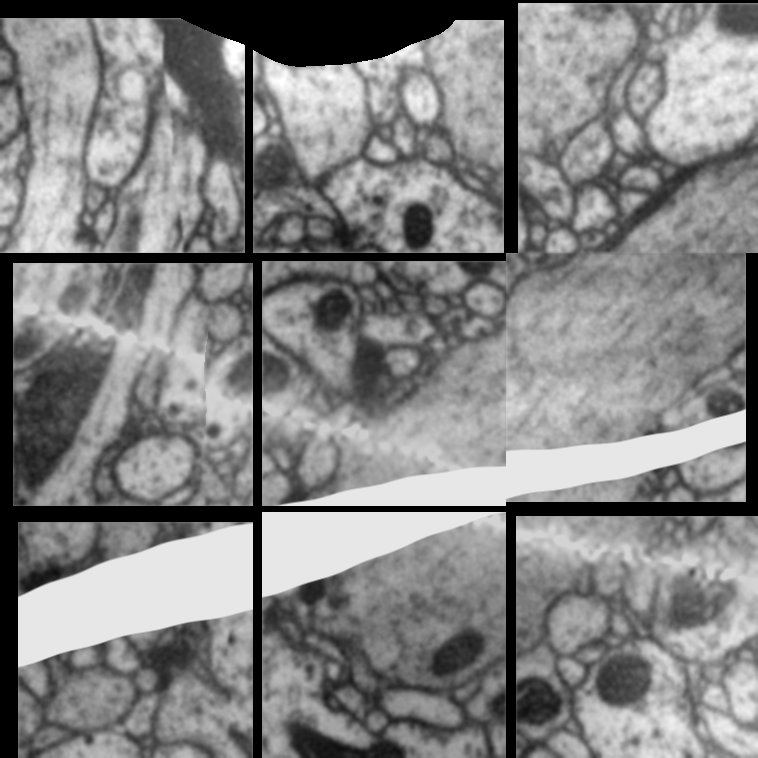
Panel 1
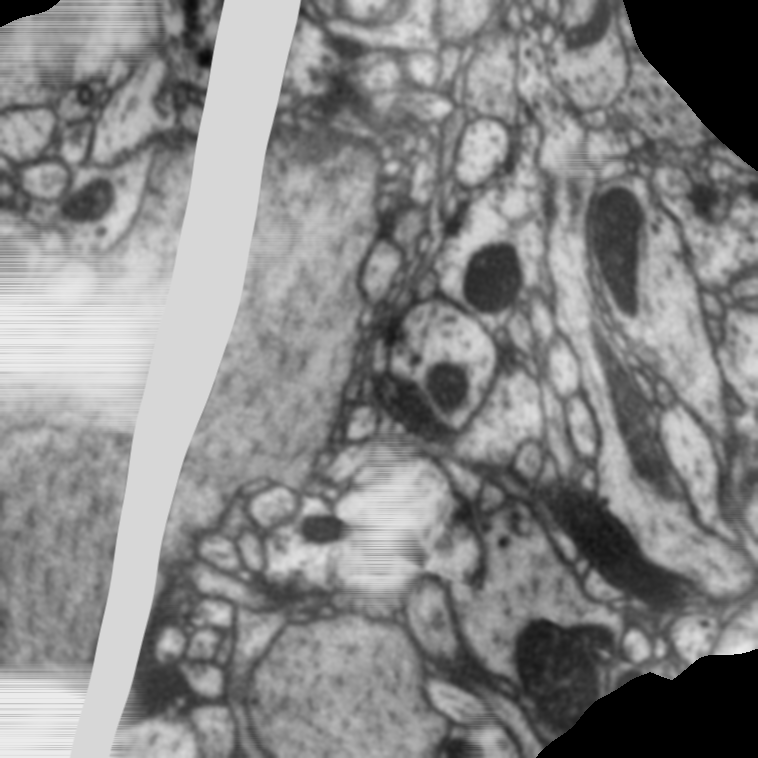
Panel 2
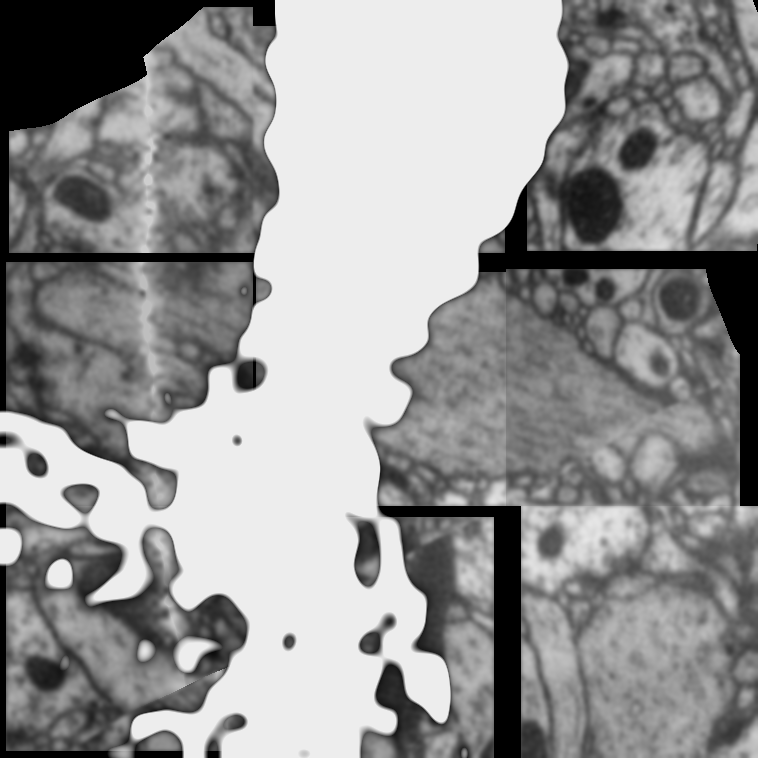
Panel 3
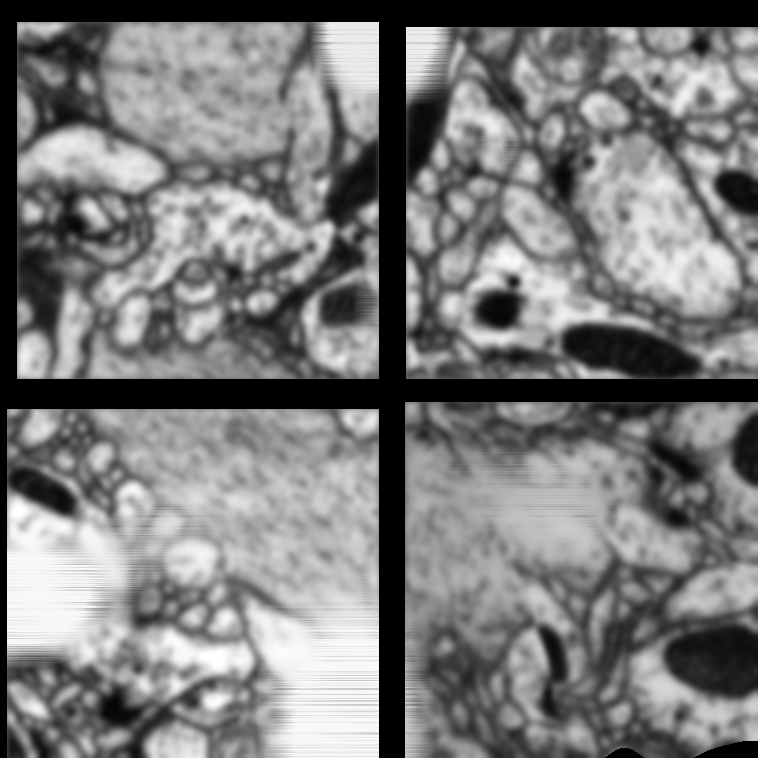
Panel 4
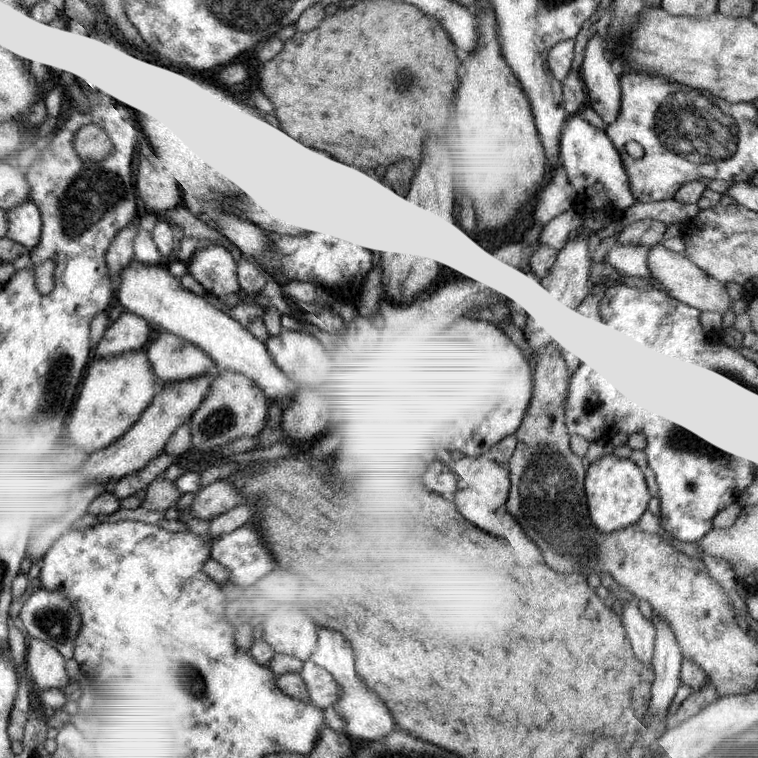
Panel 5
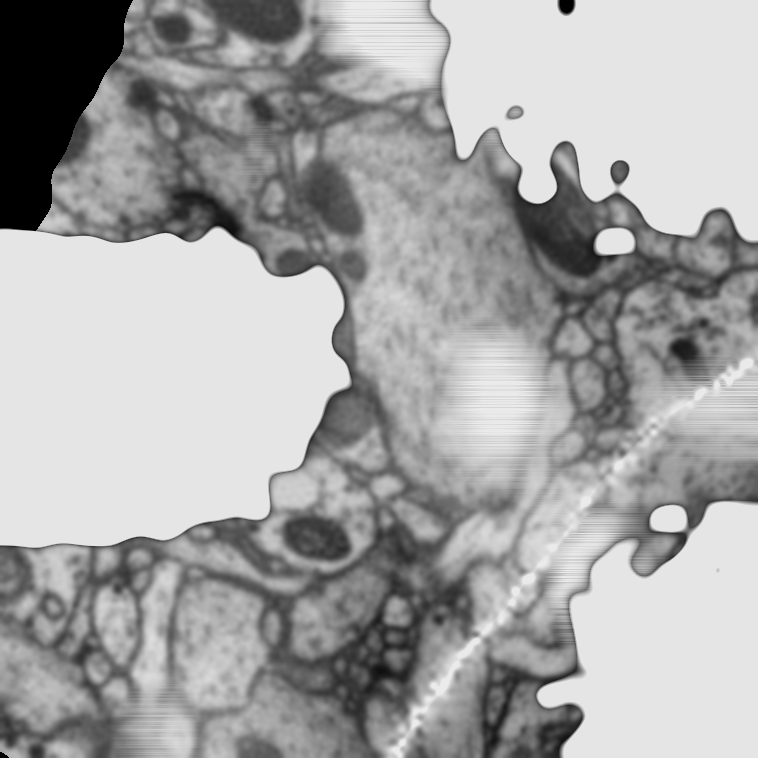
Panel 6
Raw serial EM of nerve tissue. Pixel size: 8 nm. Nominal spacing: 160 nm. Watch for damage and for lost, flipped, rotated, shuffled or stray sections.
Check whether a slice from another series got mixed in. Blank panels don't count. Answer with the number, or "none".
none

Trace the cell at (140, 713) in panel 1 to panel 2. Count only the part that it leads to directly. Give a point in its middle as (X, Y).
(413, 28)

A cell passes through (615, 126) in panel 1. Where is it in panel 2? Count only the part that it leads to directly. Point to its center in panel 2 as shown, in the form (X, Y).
(207, 679)

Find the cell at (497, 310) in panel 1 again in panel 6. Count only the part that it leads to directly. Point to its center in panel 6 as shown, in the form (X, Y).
(528, 656)

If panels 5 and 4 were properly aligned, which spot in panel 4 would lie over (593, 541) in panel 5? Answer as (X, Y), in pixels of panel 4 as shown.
(513, 423)

